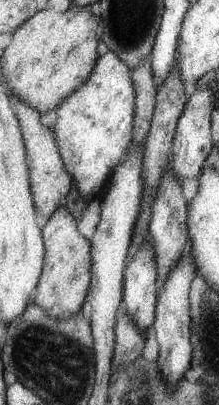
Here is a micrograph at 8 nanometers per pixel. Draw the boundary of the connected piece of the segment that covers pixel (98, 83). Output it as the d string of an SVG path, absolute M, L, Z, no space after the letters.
M103 52L90 78L59 105L53 132L63 164L87 202L103 200L107 184L132 144L135 89L131 68L116 53Z

